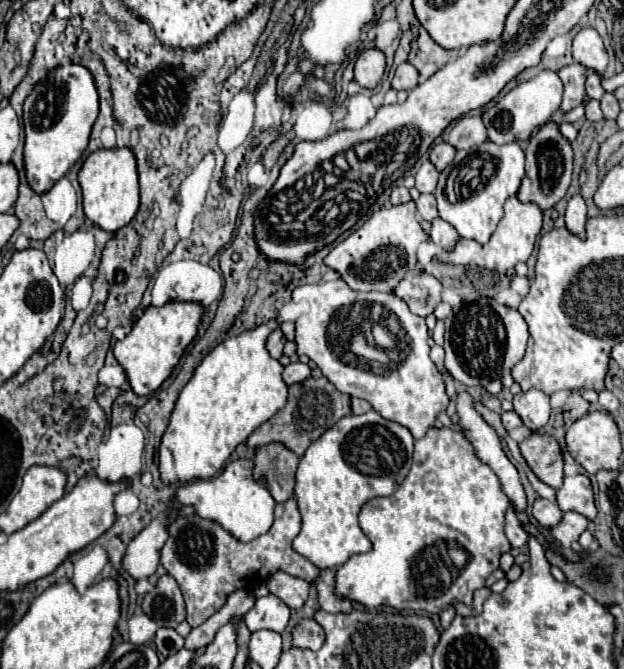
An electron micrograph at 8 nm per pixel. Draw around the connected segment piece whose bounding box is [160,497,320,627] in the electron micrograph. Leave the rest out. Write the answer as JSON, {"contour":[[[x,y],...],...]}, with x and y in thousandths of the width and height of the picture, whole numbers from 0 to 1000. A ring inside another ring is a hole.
{"contour":[[[465,743],[446,752],[442,776],[426,800],[410,803],[401,812],[381,812],[369,797],[356,794],[346,782],[317,776],[304,758],[285,761],[285,779],[272,785],[272,806],[260,821],[256,842],[266,857],[276,859],[298,898],[304,937],[324,934],[340,916],[346,916],[378,880],[407,880],[417,865],[429,865],[442,854],[458,854],[487,868],[503,868],[513,851],[468,821],[471,803],[481,797],[481,764],[474,746]]]}

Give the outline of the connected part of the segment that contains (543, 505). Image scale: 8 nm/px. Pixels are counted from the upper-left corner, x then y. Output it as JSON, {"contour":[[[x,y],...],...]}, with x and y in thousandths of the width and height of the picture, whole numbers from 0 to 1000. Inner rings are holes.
{"contour":[[[862,743],[859,752],[856,752],[856,758],[853,758],[853,770],[856,770],[856,776],[869,788],[878,788],[881,791],[881,788],[888,788],[901,776],[901,761],[891,752]]]}

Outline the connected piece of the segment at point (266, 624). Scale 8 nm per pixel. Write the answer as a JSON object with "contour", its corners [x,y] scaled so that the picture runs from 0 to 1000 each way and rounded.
{"contour":[[[426,889],[410,895],[407,907],[391,919],[391,931],[397,934],[401,943],[436,940],[442,946],[452,946],[455,937],[462,934],[462,919],[465,910],[449,892]]]}

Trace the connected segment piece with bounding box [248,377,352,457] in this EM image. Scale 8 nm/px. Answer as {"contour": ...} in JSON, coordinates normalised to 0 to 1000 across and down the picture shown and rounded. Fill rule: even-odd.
{"contour":[[[497,564],[484,572],[465,575],[462,584],[465,584],[465,590],[462,590],[458,608],[452,608],[436,626],[429,626],[423,635],[417,635],[397,653],[401,668],[413,671],[426,662],[449,659],[449,662],[458,662],[458,668],[465,668],[478,683],[484,683],[500,659],[506,659],[522,641],[538,635],[548,623],[564,617],[561,614],[561,593],[551,590],[551,587],[542,587],[538,578],[522,564],[516,564],[516,567],[500,567]]]}

